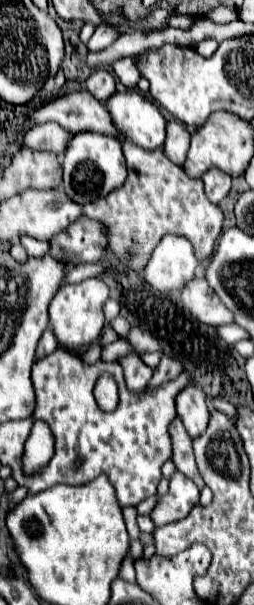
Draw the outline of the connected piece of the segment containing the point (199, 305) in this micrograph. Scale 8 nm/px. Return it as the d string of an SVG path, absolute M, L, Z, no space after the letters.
M194 278L190 284L186 284L186 288L180 292L180 300L192 312L192 316L204 324L210 326L234 324L234 314L226 310L218 294L210 290L204 278Z

